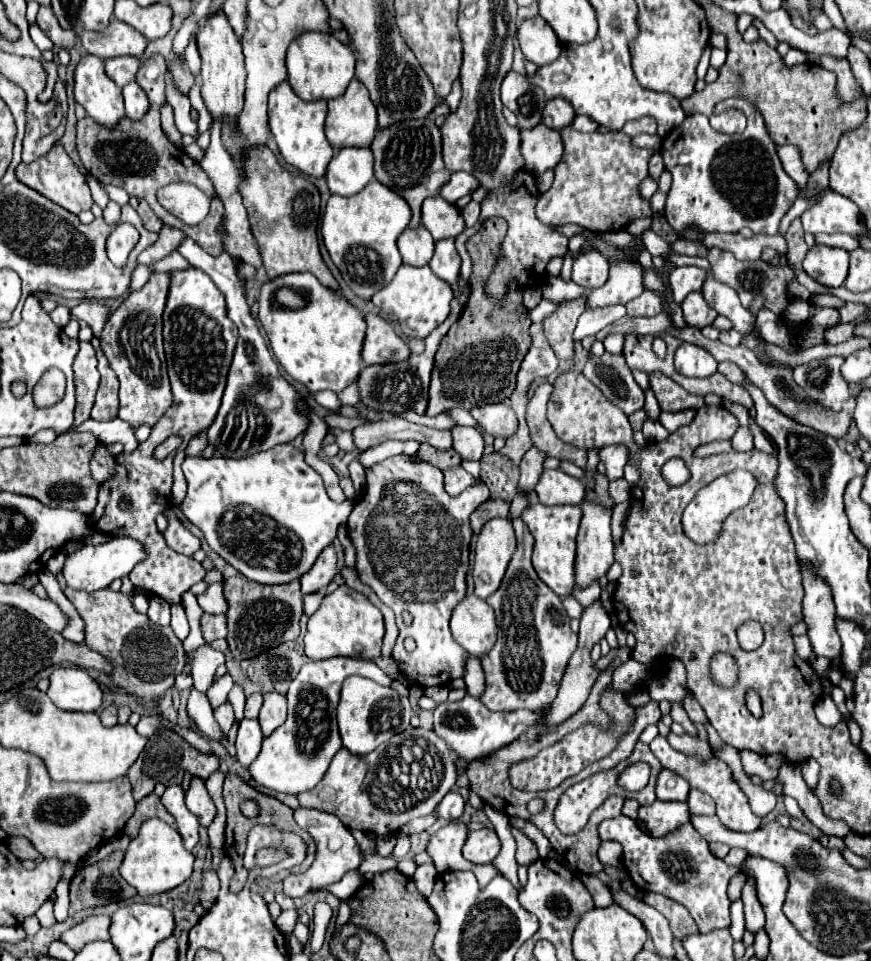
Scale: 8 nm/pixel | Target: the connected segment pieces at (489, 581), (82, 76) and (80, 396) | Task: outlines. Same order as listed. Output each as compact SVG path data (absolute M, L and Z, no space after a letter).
M491 520L483 526L475 548L475 594L487 600L505 576L507 564L515 554L515 532L509 520Z
M87 54L77 64L75 100L105 128L115 128L125 118L121 88L105 76L103 60L97 56Z
M79 342L79 354L73 364L75 394L77 394L77 408L74 412L75 426L89 420L89 412L95 400L95 392L99 386L99 372L97 372L97 358L95 348L91 342Z

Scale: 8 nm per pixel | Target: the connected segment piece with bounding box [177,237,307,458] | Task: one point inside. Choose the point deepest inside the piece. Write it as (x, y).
(260, 409)

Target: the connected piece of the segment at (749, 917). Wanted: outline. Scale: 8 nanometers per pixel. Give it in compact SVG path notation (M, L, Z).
M747 880L745 888L743 888L743 906L745 906L745 928L751 934L757 934L759 928L765 926L765 914L761 910L761 904L755 896L755 884L751 884L751 880Z

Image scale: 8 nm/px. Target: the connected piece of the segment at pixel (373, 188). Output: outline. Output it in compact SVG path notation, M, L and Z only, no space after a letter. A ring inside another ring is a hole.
M371 180L363 192L355 196L337 196L333 194L325 208L325 218L321 226L323 242L329 250L331 260L341 270L343 280L351 286L351 290L369 300L375 292L385 288L395 272L401 266L401 254L397 250L397 238L407 228L411 220L409 204L391 192L387 186L379 184L379 180Z

